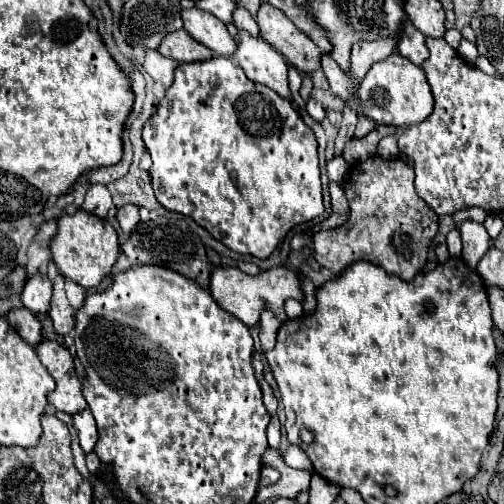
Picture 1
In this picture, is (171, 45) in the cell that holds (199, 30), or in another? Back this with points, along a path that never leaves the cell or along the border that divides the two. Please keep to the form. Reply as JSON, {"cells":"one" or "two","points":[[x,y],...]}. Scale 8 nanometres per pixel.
{"cells":"two","points":[[183,29],[190,36],[192,36],[194,40],[201,42],[202,44],[204,44],[204,46],[210,48],[210,50],[213,50],[214,54]]}

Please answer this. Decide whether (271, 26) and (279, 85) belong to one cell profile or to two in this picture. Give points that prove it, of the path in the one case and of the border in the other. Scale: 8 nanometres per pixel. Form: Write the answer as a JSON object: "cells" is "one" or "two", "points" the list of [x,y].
{"cells":"two","points":[[258,36],[270,44],[274,50],[280,52],[290,66]]}

